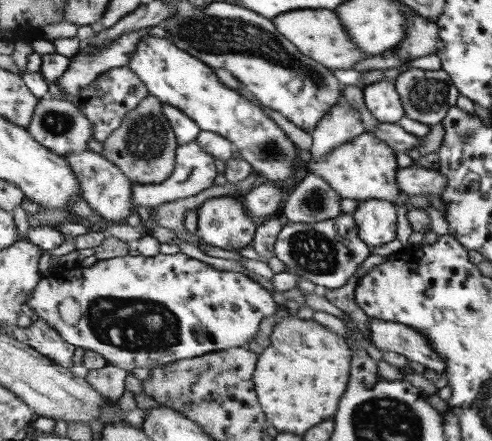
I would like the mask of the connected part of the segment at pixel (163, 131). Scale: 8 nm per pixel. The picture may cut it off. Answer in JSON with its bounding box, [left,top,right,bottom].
[102,96,178,184]

